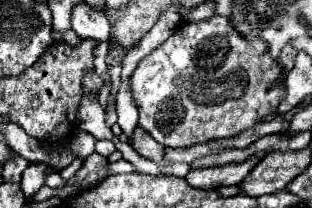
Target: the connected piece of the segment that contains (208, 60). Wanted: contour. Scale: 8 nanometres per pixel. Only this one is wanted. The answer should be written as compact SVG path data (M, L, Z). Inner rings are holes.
M213 16L199 22L183 22L167 42L145 56L131 74L131 88L139 108L139 126L159 144L169 148L237 136L277 112L277 106L287 94L285 84L279 80L281 74L283 64L269 54L267 42L259 40L259 36L249 38L239 34L233 28L231 18Z

